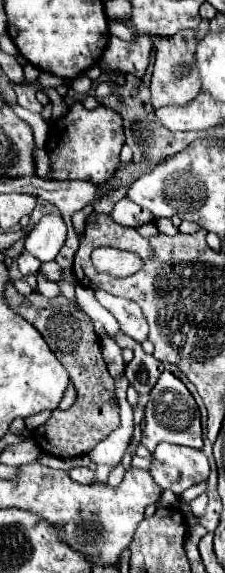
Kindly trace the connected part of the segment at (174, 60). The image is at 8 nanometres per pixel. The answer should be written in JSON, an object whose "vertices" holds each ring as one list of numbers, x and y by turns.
{"vertices":[[193,29,179,31,173,37,151,35,155,47,155,65,153,65,153,79,151,79,151,101,153,107,159,109,161,105,185,105,201,91,201,75,195,63,195,47,197,47,197,33]]}

